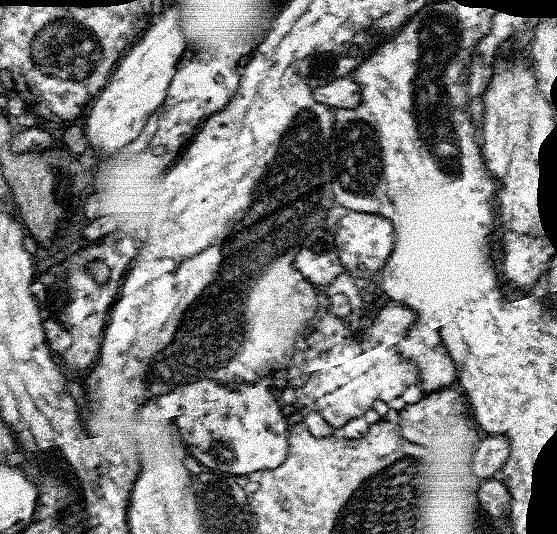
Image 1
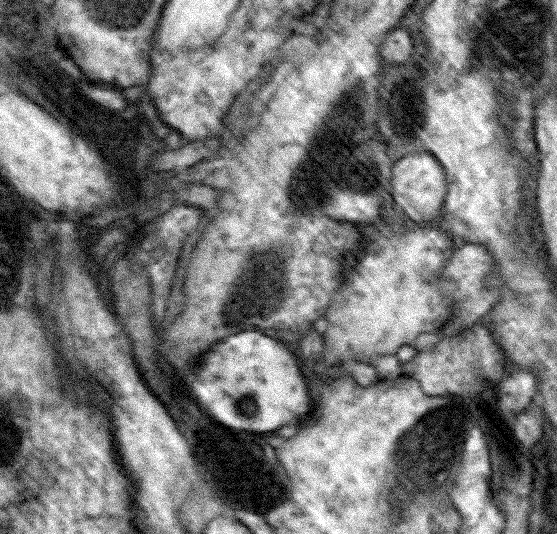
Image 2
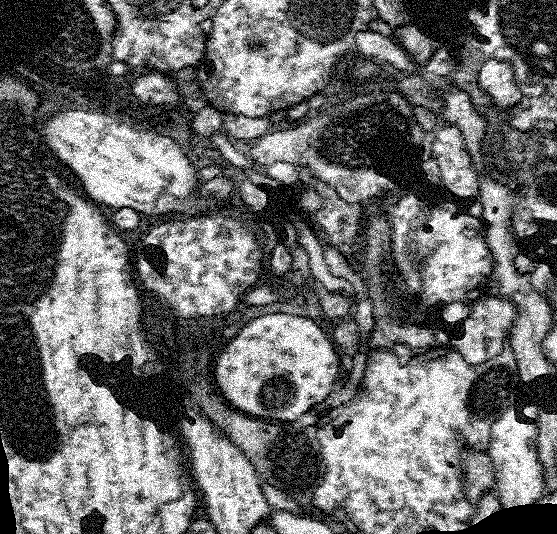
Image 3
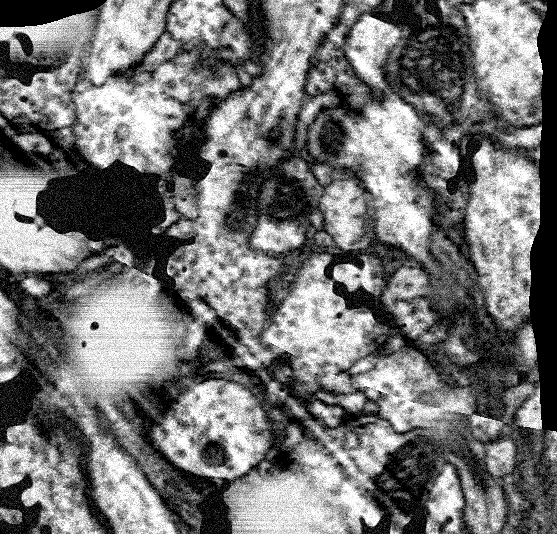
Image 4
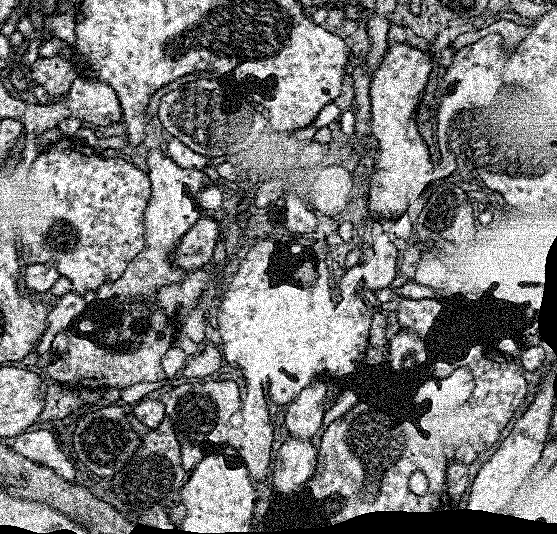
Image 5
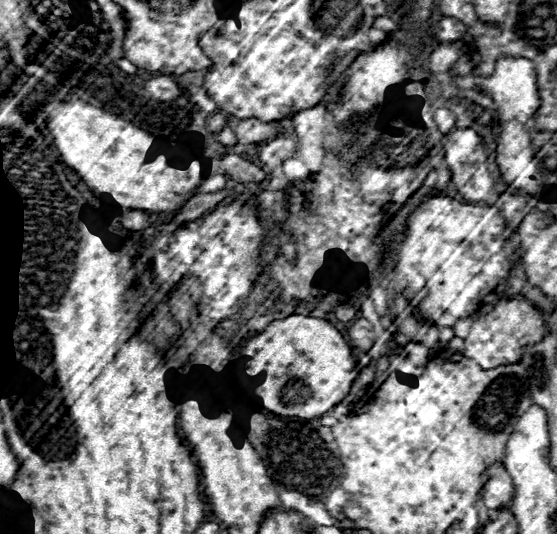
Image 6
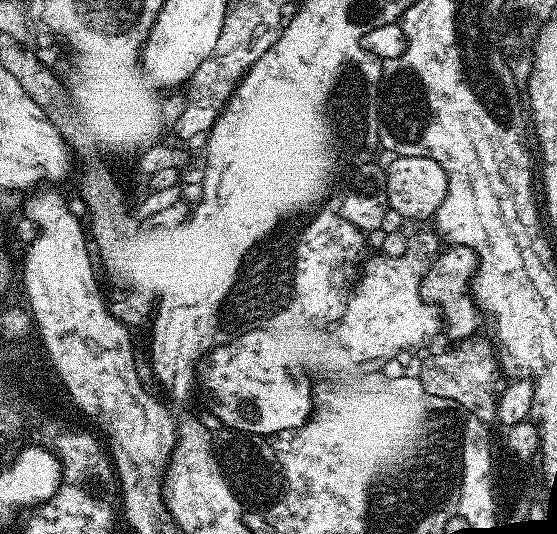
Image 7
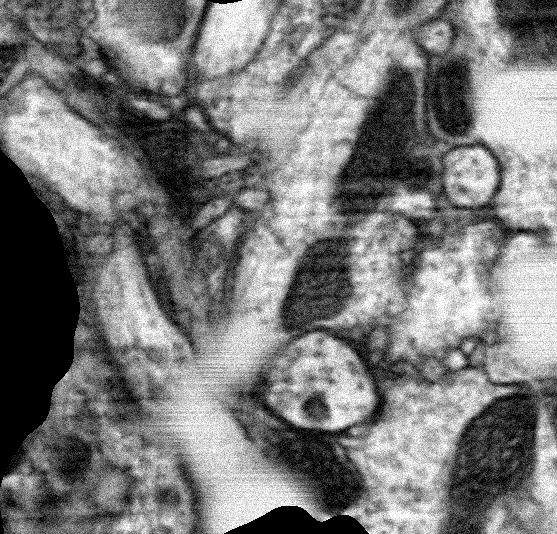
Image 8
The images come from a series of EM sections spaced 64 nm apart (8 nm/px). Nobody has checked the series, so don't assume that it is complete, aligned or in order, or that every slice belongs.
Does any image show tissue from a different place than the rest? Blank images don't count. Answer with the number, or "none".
5

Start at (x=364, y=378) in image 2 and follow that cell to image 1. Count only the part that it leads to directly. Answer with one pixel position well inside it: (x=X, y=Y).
(x=356, y=429)

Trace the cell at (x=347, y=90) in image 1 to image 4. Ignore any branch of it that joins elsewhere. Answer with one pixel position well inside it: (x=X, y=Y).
(x=322, y=77)

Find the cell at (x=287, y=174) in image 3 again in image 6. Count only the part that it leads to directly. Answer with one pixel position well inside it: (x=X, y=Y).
(x=296, y=171)

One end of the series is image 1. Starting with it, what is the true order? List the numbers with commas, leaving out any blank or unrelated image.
1, 7, 8, 2, 4, 6, 3

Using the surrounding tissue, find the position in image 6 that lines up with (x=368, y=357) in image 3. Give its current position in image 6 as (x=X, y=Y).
(x=384, y=359)

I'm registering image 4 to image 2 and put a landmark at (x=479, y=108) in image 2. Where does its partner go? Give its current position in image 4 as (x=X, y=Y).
(x=403, y=133)

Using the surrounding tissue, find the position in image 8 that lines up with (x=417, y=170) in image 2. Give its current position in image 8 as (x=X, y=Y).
(x=469, y=160)

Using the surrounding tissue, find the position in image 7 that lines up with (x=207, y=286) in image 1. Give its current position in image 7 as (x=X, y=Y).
(x=258, y=237)

